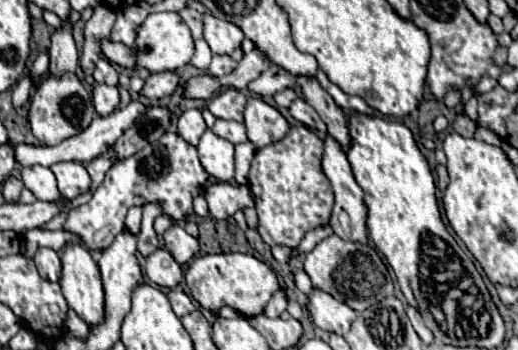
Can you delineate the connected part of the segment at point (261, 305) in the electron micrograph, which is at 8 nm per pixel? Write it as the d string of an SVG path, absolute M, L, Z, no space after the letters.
M229 252L229 254L207 254L193 258L187 272L185 282L191 296L207 310L221 310L223 306L233 306L243 316L257 316L265 310L269 298L279 290L277 274L261 260L251 254Z

